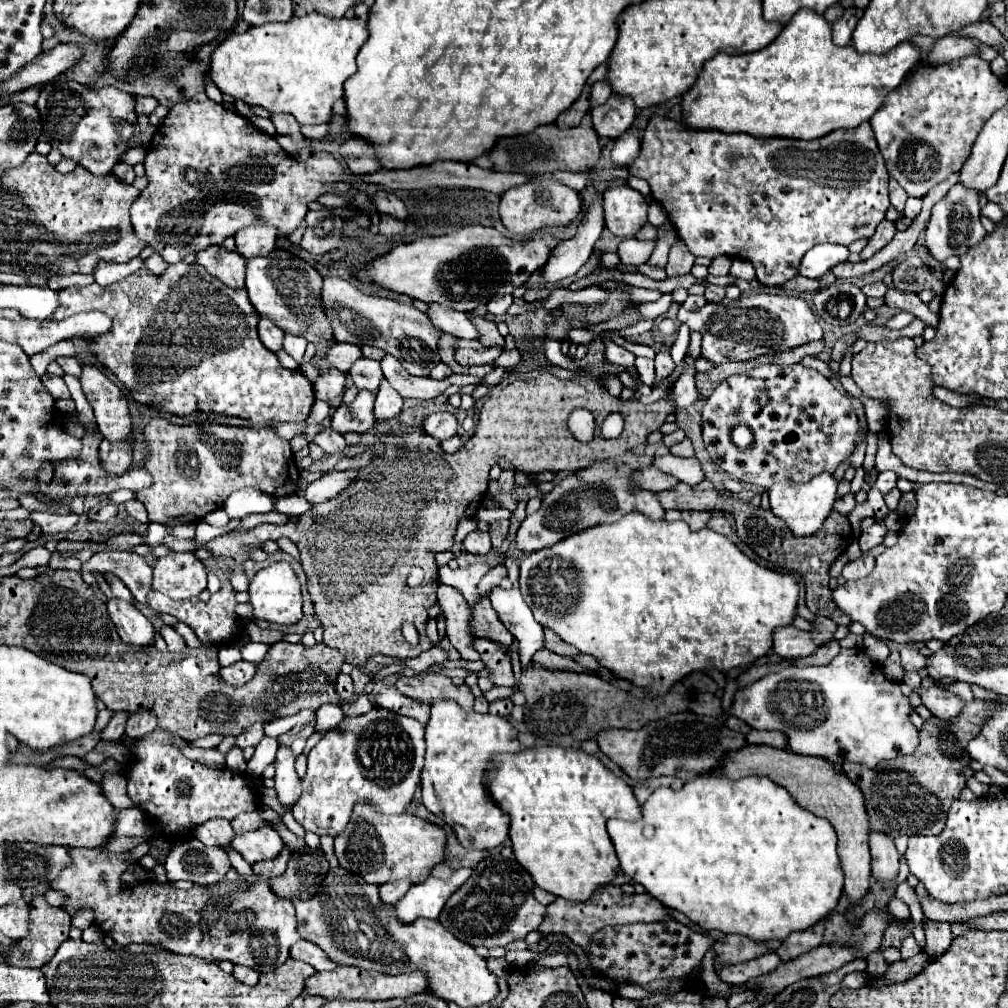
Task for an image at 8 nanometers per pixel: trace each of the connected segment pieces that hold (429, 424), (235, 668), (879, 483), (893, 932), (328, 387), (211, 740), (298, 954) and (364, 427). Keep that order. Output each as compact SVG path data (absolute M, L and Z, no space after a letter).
M436 411L424 417L424 431L436 437L438 441L456 435L456 429L458 429L458 421L456 415L452 415L450 411Z
M238 661L234 665L220 669L220 675L230 685L244 685L254 677L254 673L256 673L256 663L248 663L248 661Z
M882 471L874 485L880 489L880 493L888 493L890 489L896 487L896 481L898 481L898 475L894 471Z
M906 921L902 929L898 929L894 923L890 923L888 931L884 933L884 939L882 939L882 947L900 947L900 941L906 937L906 935L912 935L912 921Z
M324 367L322 375L314 383L314 395L316 395L316 399L330 401L330 399L342 395L344 393L344 381L346 381L344 373L340 373L334 367Z
M210 734L204 738L200 738L197 739L196 741L192 741L190 742L190 744L198 748L216 748L221 743L223 738L224 737L219 734Z
M308 941L294 943L290 947L290 957L296 961L310 963L316 971L332 971L336 967L336 963L332 963L320 947L316 947L314 943L308 943Z
M360 389L352 403L340 405L336 409L336 413L332 415L332 429L338 431L338 433L370 431L374 421L376 421L376 417L374 417L374 399L376 399L376 395L372 391Z

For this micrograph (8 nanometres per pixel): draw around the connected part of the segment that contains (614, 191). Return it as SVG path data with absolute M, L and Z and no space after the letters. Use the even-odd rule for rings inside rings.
M614 185L604 191L606 227L616 237L634 237L636 231L648 221L646 199L630 185Z

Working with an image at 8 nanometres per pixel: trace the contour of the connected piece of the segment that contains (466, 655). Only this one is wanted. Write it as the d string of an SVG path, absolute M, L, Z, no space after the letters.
M438 585L438 605L446 617L446 635L450 643L460 651L462 659L478 661L480 655L472 649L474 637L468 631L468 603L462 593L450 585Z

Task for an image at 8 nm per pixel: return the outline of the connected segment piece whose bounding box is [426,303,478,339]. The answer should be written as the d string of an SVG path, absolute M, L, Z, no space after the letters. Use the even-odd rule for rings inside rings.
M428 303L426 315L432 319L432 325L444 333L460 339L478 339L478 329L474 329L468 317L456 309L444 307L440 303Z

